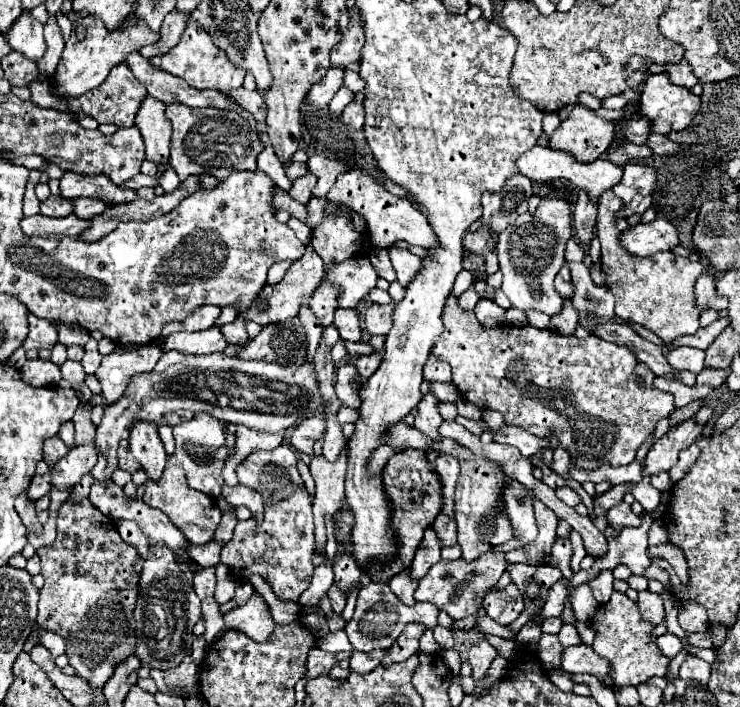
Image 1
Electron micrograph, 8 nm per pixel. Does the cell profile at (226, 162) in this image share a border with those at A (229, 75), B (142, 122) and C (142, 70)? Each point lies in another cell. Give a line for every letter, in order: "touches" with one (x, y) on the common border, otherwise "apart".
A: apart
B: touches (170, 138)
C: touches (218, 108)

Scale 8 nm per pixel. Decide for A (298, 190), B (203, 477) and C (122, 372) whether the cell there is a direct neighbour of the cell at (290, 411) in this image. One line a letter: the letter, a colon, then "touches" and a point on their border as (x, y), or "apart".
A: apart
B: touches (214, 416)
C: touches (132, 377)

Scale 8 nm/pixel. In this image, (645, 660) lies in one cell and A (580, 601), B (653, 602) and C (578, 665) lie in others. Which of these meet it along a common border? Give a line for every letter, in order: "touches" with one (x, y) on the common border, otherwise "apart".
A: touches (594, 613)
B: touches (641, 616)
C: touches (608, 660)

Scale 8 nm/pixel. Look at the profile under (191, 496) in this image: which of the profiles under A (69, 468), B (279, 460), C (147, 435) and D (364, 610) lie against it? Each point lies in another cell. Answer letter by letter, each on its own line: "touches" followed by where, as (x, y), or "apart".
A: apart
B: apart
C: touches (161, 475)
D: apart

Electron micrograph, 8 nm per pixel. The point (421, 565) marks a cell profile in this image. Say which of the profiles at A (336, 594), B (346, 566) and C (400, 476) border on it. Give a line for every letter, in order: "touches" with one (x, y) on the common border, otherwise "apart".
A: apart
B: apart
C: touches (418, 545)

